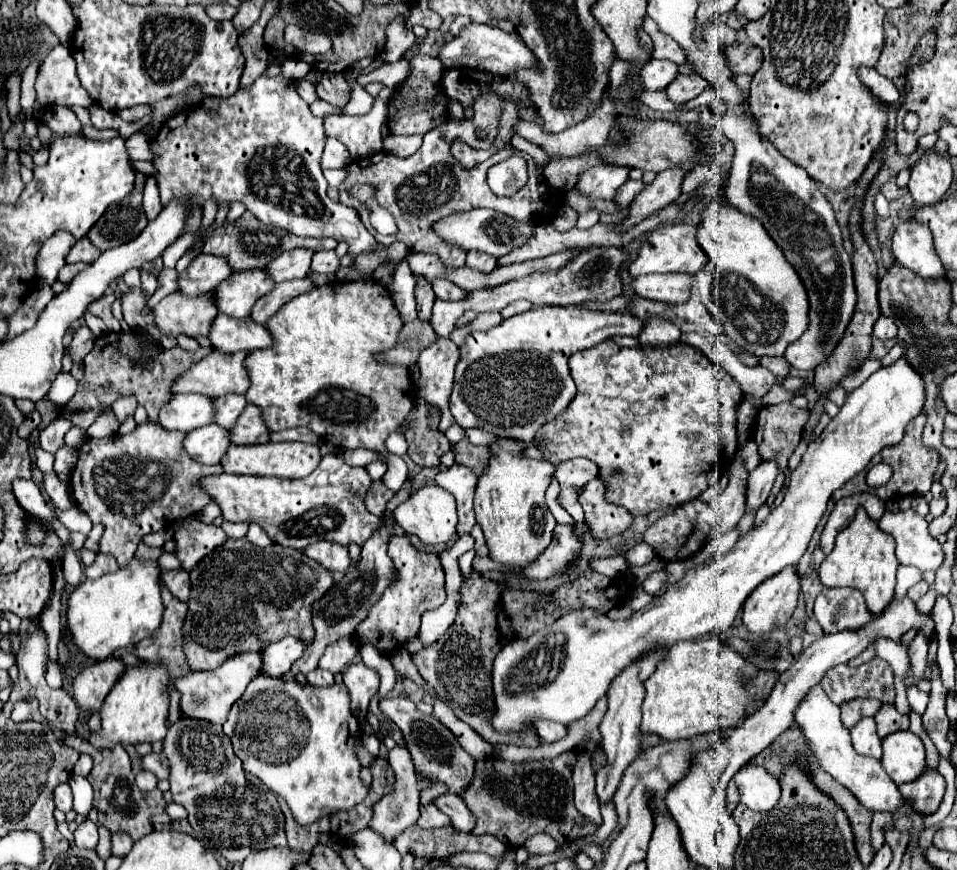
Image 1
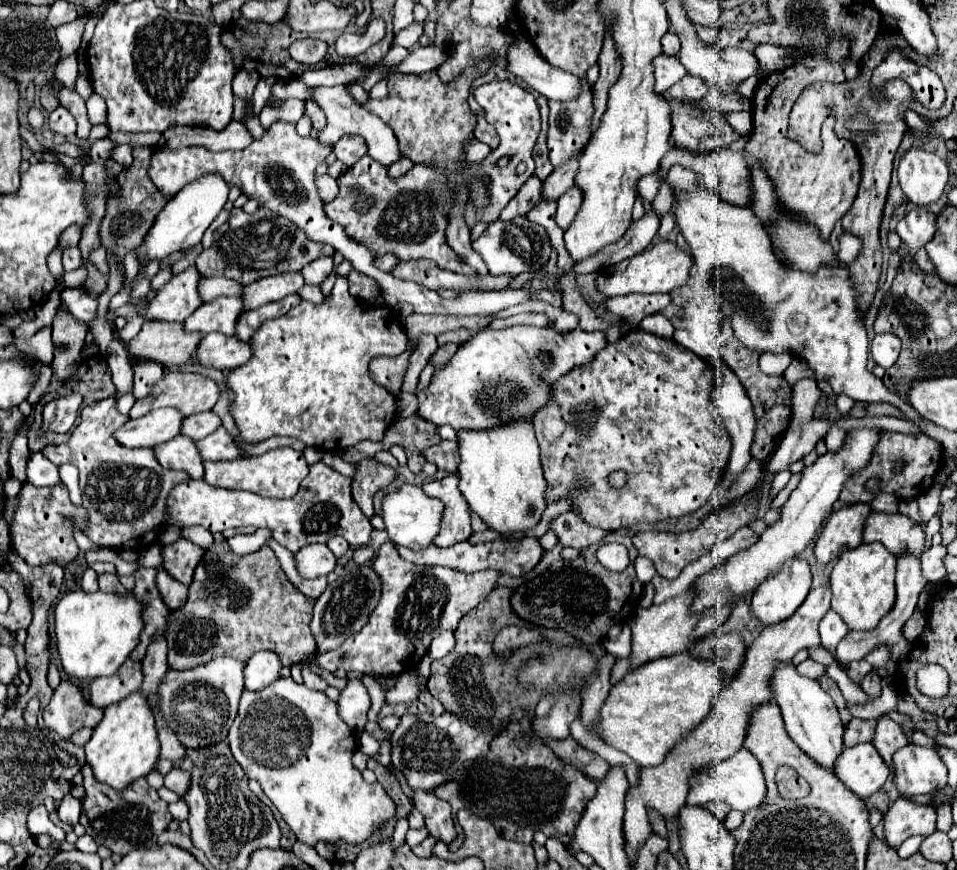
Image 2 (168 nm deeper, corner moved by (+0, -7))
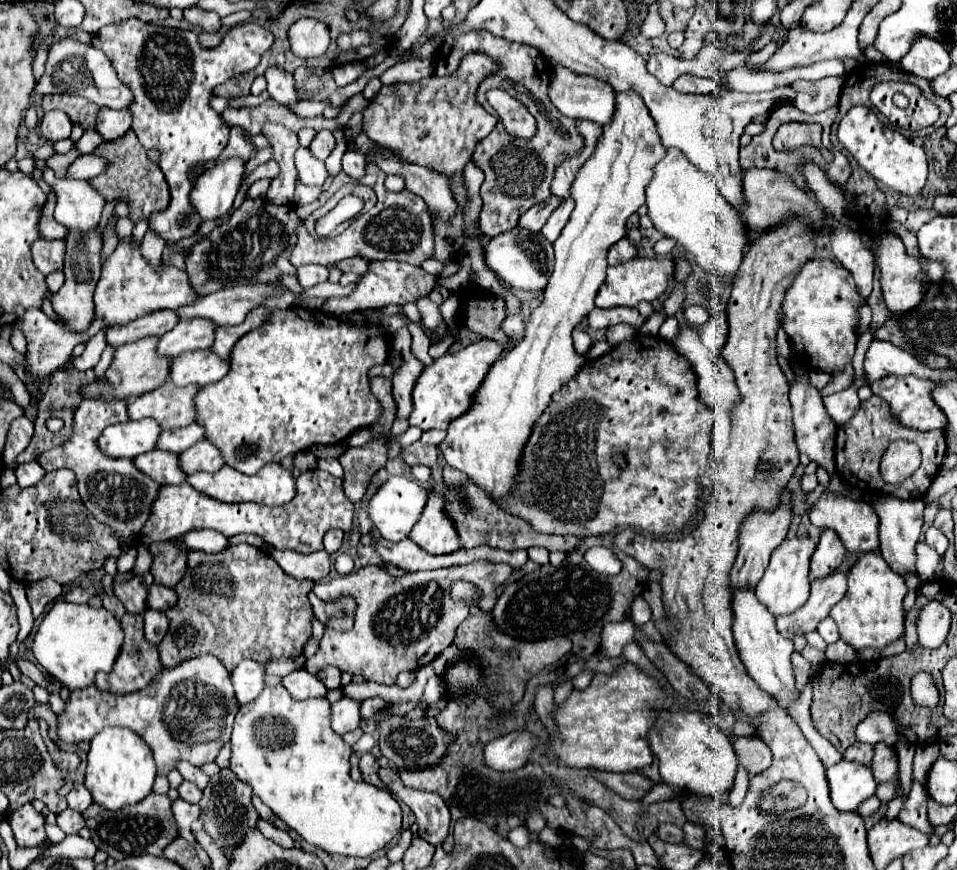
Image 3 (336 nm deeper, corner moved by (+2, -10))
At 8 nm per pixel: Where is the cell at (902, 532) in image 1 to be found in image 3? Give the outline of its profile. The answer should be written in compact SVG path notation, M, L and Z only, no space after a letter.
M817 469L817 479L819 483L825 487L825 491L821 493L821 497L813 503L811 511L809 511L809 519L815 527L819 529L833 529L839 539L843 541L845 549L847 551L861 551L861 553L867 553L867 551L875 551L879 547L879 537L877 537L877 529L879 529L879 519L873 511L873 507L867 503L867 501L855 501L855 499L849 499L845 495L839 495L839 493L833 493L829 489L829 477L827 477L827 471L825 469Z

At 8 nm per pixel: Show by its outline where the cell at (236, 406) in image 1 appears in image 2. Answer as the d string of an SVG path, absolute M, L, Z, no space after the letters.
M207 410L207 412L195 414L195 416L187 416L183 422L181 434L189 436L193 440L201 440L201 438L209 436L211 432L215 432L215 428L221 428L221 418L215 412Z

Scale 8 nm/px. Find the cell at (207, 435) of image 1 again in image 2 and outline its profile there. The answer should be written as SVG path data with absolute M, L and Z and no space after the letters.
M175 436L167 444L155 448L155 456L163 468L185 470L191 478L203 478L203 458L199 456L199 448L195 440L187 440L187 436Z

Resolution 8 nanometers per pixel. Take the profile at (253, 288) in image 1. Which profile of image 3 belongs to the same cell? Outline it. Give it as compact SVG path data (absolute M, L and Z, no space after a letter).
M191 319L177 323L169 333L161 335L157 343L157 355L173 359L185 351L201 351L213 345L215 325L207 319Z

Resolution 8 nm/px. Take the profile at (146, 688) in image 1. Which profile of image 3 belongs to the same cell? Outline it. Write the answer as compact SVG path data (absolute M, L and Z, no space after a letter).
M107 727L93 741L87 753L87 771L83 785L91 791L93 803L107 811L119 811L125 805L139 803L151 793L155 781L153 753L137 733L125 727Z

